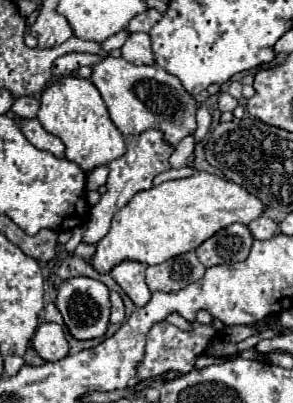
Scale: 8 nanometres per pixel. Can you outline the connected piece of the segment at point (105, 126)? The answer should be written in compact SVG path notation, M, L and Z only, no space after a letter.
M68 75L50 83L40 97L38 121L48 133L62 139L66 145L66 159L74 161L84 171L106 165L126 151L124 135L112 123L108 109L90 79Z

